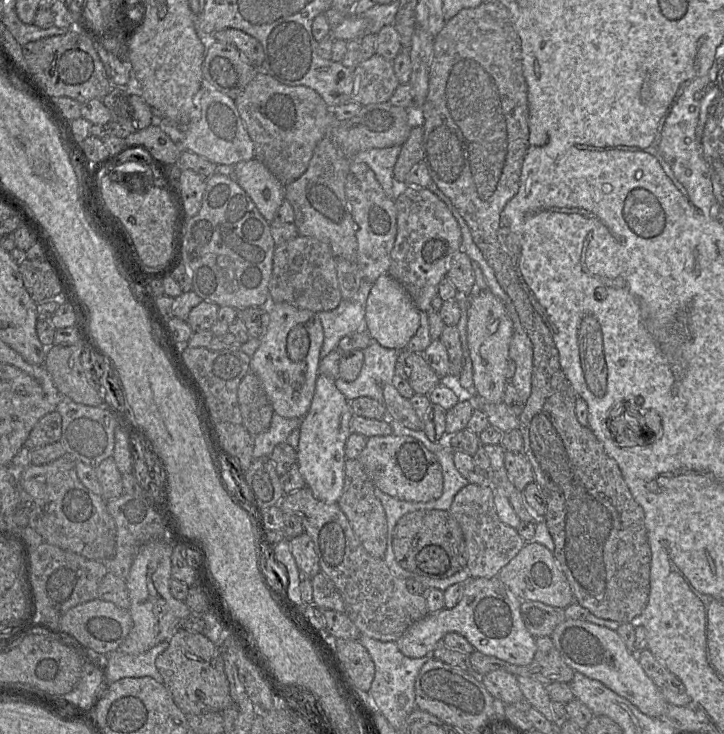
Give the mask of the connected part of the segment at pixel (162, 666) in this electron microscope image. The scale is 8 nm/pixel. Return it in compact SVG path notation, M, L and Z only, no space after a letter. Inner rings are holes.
M176 629L168 647L156 658L155 666L174 703L184 714L222 712L232 704L220 649L203 633Z

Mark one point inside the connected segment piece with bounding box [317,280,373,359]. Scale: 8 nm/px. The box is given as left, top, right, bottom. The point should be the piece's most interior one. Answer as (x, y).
(349, 316)

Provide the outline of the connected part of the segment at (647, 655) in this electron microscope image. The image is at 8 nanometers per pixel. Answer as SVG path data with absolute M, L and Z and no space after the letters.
M649 649L638 652L637 659L668 703L675 706L690 705L691 699L683 683L661 664Z

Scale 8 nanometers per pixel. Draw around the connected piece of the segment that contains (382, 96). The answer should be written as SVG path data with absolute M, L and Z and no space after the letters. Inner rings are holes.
M374 54L352 69L351 101L362 106L389 102L399 84L393 61Z

